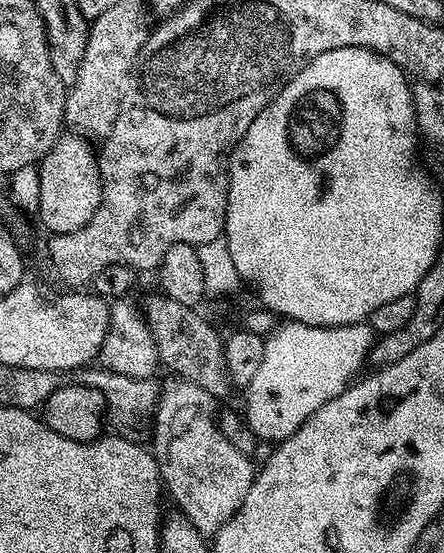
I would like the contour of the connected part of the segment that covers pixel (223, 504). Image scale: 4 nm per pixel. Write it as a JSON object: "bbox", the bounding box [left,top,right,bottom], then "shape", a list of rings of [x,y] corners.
{"bbox":[153,379,257,535],"shape":[[[171,379],[168,385],[162,386],[159,394],[159,405],[155,409],[153,426],[153,452],[159,461],[159,476],[163,479],[166,496],[175,500],[174,508],[197,527],[204,535],[213,535],[237,515],[241,503],[245,503],[245,495],[249,495],[249,487],[253,483],[257,469],[251,466],[252,458],[246,453],[237,451],[229,439],[219,429],[217,420],[216,398],[209,395],[197,383],[182,379]]]}

